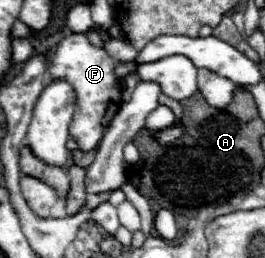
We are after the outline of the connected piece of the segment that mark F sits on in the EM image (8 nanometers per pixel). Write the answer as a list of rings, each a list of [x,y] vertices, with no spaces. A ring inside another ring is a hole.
[[[71,33],[59,41],[49,73],[53,81],[67,79],[67,83],[75,89],[77,105],[69,125],[69,135],[77,141],[81,151],[91,151],[97,147],[111,117],[121,107],[121,83],[115,79],[115,61],[101,47],[91,45],[83,33]]]

